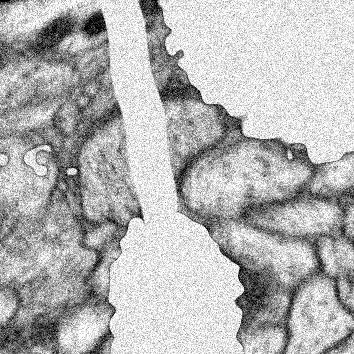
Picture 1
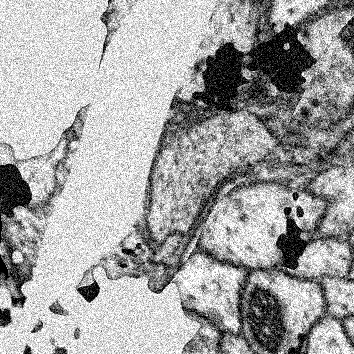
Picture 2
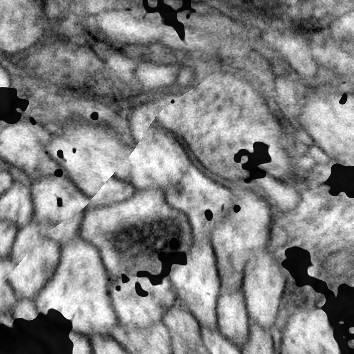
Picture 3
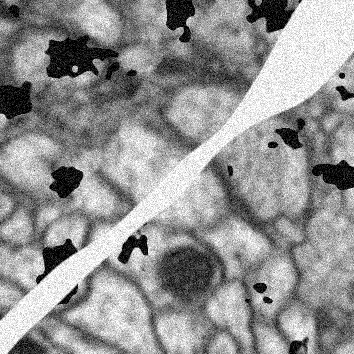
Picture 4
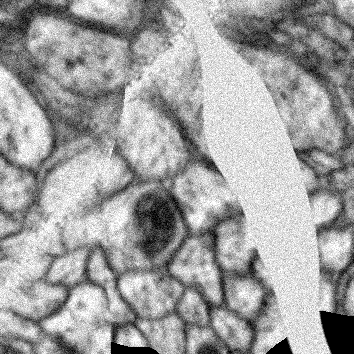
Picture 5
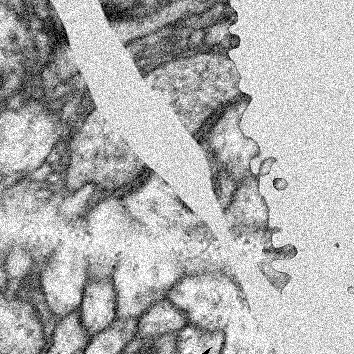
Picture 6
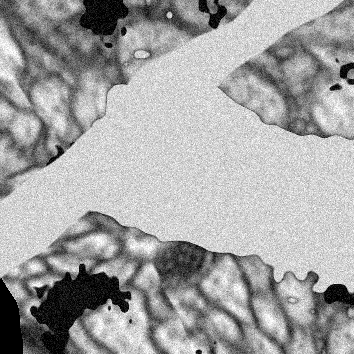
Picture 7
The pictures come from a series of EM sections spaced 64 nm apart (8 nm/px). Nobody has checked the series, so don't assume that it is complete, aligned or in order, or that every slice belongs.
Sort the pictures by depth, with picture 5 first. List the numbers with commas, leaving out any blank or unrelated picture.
5, 2, 4, 1, 7, 3, 6

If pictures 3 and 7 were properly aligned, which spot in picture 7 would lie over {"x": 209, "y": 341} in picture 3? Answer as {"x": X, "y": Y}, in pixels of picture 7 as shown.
{"x": 248, "y": 334}

